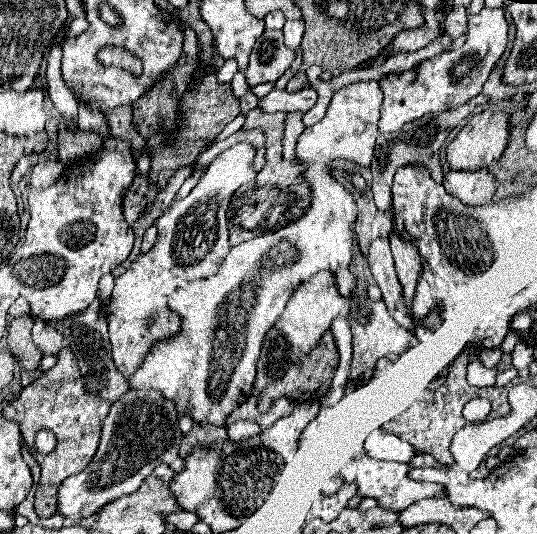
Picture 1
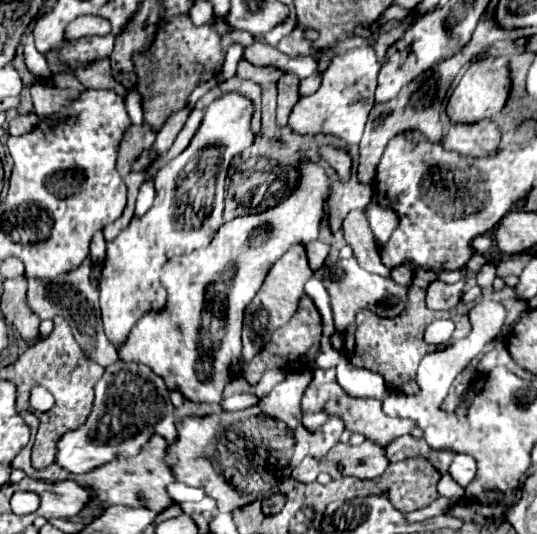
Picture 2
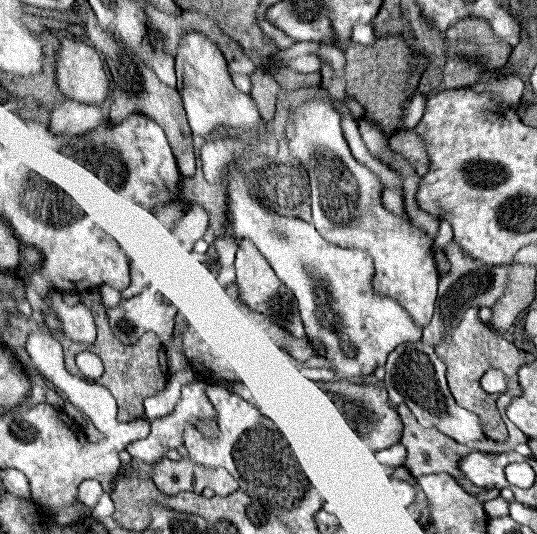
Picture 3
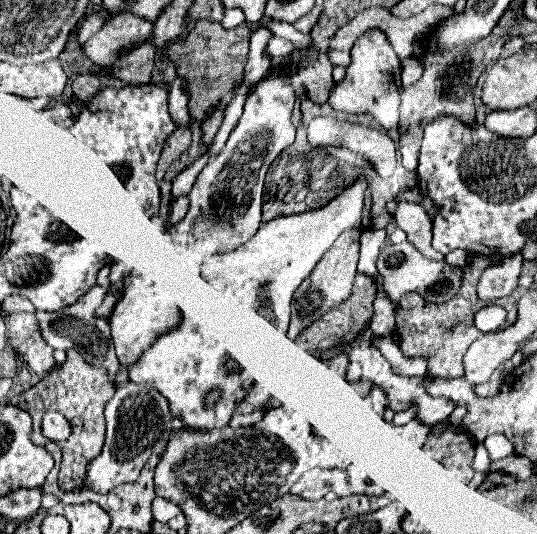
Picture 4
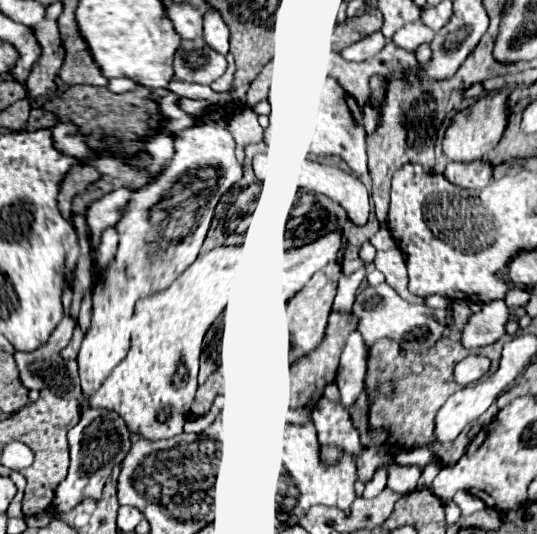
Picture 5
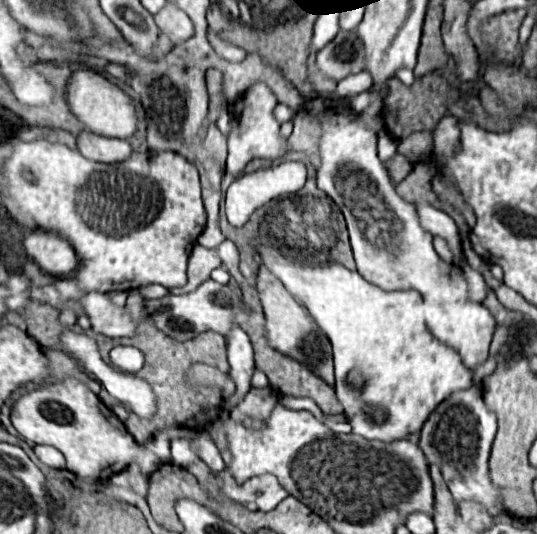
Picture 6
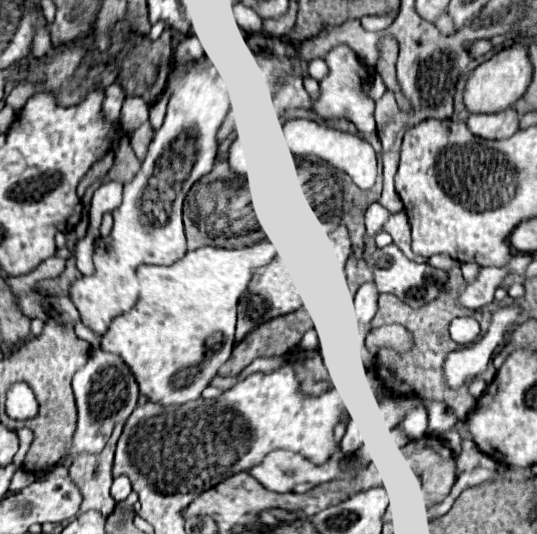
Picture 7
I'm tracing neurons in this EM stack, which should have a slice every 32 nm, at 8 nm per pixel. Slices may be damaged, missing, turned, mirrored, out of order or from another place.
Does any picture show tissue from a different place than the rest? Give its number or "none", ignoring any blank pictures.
none

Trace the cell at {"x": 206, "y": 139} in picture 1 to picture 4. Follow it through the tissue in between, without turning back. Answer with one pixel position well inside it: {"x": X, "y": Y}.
{"x": 212, "y": 61}

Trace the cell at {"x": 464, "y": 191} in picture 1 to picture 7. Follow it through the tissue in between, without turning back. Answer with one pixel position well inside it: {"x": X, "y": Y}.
{"x": 502, "y": 126}

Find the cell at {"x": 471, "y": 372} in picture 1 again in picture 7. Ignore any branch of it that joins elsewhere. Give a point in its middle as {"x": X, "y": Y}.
{"x": 478, "y": 294}

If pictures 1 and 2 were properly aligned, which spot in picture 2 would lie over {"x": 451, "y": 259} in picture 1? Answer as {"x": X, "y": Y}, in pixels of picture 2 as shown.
{"x": 435, "y": 209}

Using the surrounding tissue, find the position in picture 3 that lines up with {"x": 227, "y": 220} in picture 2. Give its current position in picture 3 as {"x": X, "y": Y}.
{"x": 307, "y": 220}

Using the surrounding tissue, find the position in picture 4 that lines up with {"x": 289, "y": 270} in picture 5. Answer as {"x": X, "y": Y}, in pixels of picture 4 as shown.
{"x": 314, "y": 234}

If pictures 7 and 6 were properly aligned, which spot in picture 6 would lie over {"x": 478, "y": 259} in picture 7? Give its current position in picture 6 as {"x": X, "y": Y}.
{"x": 108, "y": 286}

